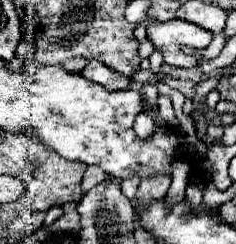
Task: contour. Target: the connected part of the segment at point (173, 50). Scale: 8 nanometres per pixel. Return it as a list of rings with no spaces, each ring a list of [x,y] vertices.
[[[185,20],[151,22],[147,26],[147,38],[153,42],[155,50],[163,54],[163,60],[177,68],[197,66],[197,50],[205,48],[213,34],[189,24]]]

